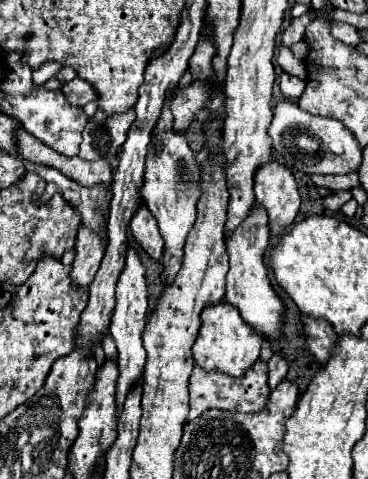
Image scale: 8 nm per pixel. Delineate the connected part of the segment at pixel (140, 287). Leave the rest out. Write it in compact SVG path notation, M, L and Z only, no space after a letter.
M130 245L126 253L126 265L118 277L116 283L116 309L112 313L112 323L110 323L110 333L116 341L118 347L118 367L120 367L120 377L118 377L118 389L116 389L116 403L118 403L118 413L122 411L124 397L128 395L128 389L136 383L136 379L142 377L142 369L146 363L146 351L142 347L142 331L146 325L146 313L148 313L148 291L146 291L146 269L136 253L136 249Z

